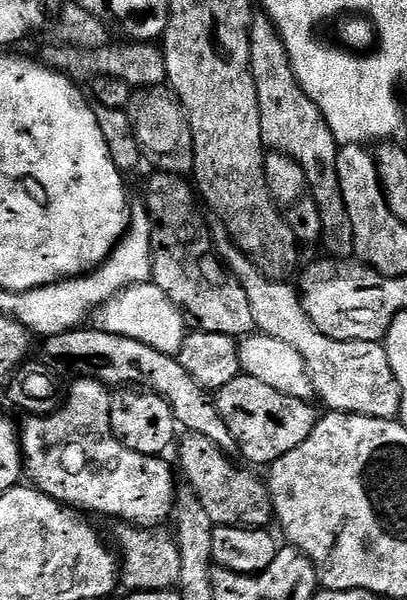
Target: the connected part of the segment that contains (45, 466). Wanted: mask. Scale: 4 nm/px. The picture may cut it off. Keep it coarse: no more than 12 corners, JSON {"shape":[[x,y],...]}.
{"shape":[[74,382],[20,423],[28,481],[157,528],[179,493],[164,457],[111,428],[110,387]]}

